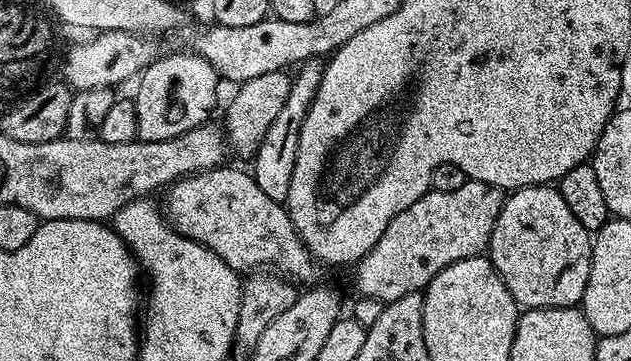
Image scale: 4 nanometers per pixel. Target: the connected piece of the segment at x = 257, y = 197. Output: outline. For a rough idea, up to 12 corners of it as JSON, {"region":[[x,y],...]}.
{"region":[[230,164],[180,178],[165,218],[237,272],[320,267],[286,205]]}

